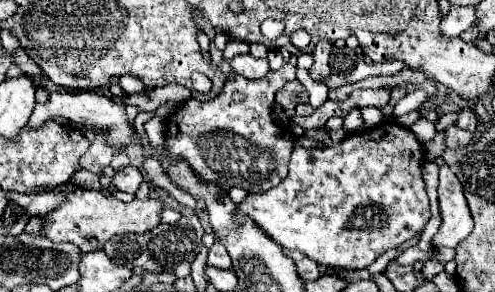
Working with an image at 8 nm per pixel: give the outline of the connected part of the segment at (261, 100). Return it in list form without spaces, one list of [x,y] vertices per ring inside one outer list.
[[[283,64],[277,72],[265,74],[265,78],[259,80],[247,80],[243,76],[233,76],[225,82],[223,92],[215,96],[213,100],[201,102],[197,98],[189,98],[181,108],[175,110],[173,118],[167,120],[167,130],[165,130],[165,144],[163,144],[163,154],[165,158],[171,160],[183,160],[187,166],[205,182],[221,184],[223,188],[243,188],[247,192],[265,192],[277,186],[281,180],[287,178],[287,166],[289,166],[289,156],[297,146],[305,146],[305,138],[295,138],[287,130],[281,130],[281,126],[271,118],[273,102],[277,90],[283,88],[285,82],[295,78],[295,66],[293,64]]]

